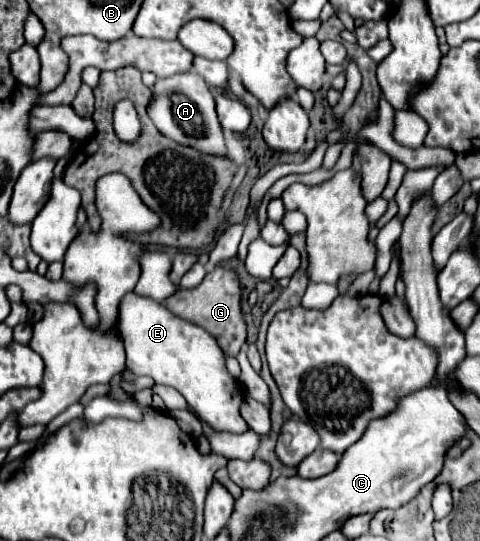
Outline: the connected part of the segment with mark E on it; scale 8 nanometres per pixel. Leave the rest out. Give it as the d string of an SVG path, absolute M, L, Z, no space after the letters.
M129 292L129 296L121 300L117 326L127 352L127 368L135 376L151 376L157 384L179 390L199 418L215 432L243 434L249 430L239 414L241 398L235 396L237 382L229 376L221 348L209 332L177 318L159 302L137 296L135 292Z

